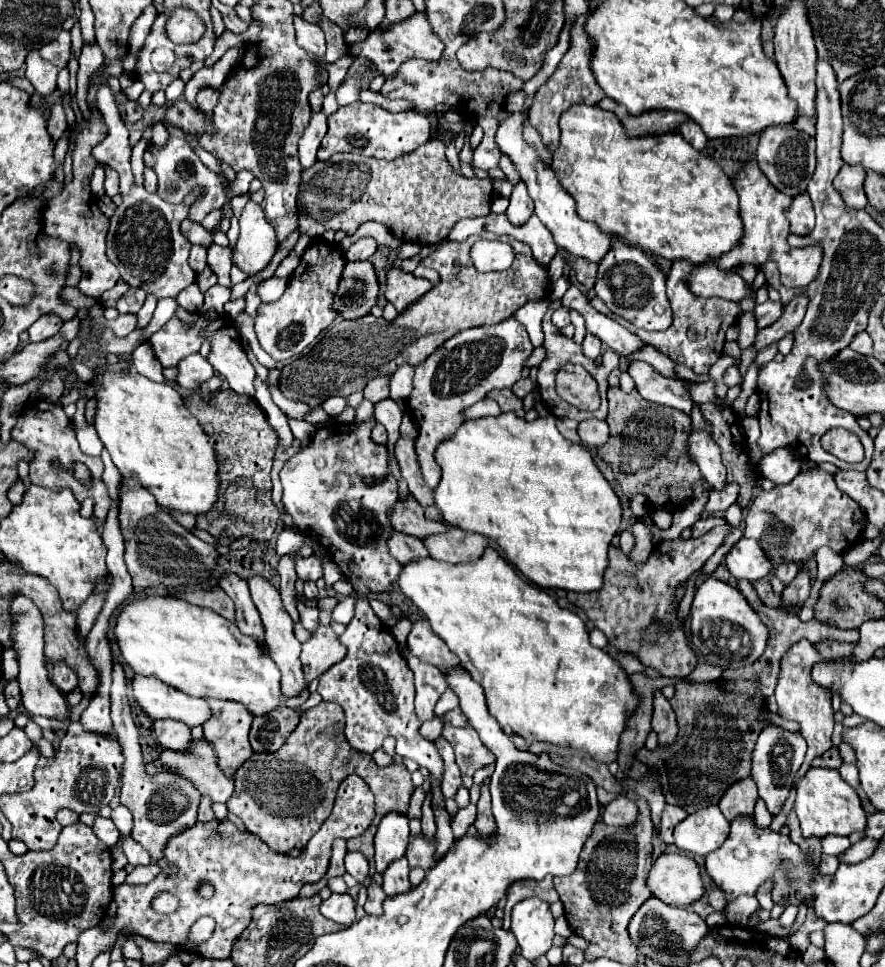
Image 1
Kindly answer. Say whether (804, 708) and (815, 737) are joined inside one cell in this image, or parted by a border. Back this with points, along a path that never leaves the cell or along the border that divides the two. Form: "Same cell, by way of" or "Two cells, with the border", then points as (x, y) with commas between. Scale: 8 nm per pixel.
Same cell, by way of (811, 724)

